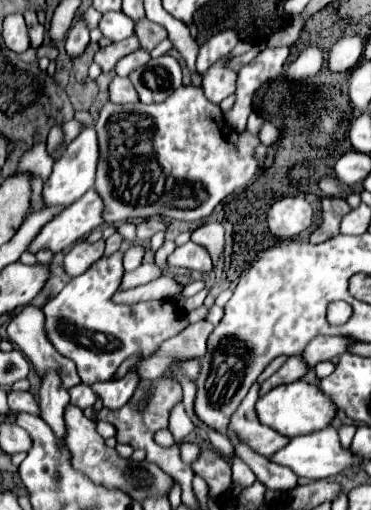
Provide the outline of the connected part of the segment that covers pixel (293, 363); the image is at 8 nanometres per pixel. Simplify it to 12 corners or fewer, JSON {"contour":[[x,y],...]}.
{"contour":[[291,356],[261,384],[259,396],[303,378],[307,364]]}

